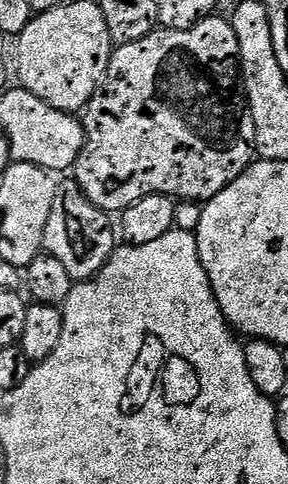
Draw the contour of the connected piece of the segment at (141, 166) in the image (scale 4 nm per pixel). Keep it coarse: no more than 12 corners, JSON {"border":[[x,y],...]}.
{"border":[[230,18],[112,50],[74,182],[202,205],[257,155]]}

